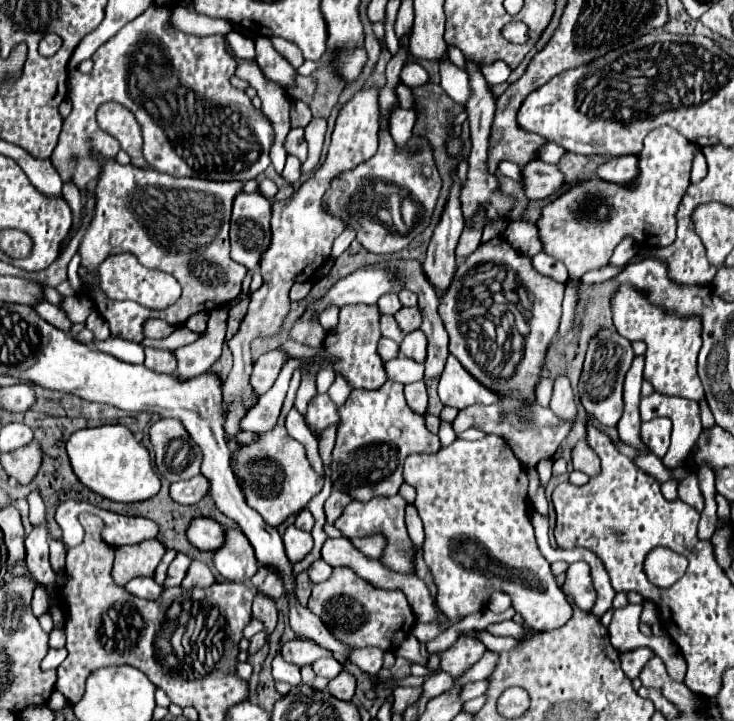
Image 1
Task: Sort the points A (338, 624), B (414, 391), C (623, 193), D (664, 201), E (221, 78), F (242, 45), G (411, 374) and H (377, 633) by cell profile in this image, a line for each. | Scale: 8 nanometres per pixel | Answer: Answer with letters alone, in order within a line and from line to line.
A H
B
C D
E
F
G

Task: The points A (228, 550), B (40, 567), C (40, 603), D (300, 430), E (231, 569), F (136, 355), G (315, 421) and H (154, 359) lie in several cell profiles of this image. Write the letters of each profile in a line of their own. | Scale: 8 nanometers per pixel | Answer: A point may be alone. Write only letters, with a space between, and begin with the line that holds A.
A E
B
C
D
F
G
H

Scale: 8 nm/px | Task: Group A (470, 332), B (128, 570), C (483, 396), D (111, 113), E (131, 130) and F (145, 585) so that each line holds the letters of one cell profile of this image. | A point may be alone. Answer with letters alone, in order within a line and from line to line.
A
B
C
D E
F

